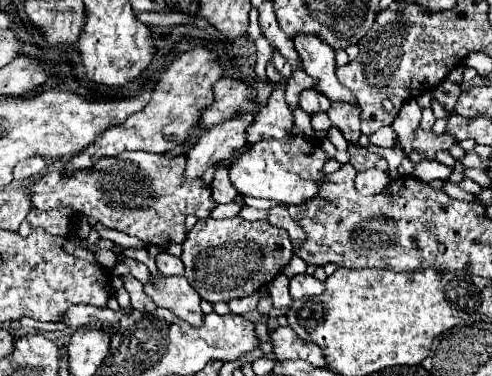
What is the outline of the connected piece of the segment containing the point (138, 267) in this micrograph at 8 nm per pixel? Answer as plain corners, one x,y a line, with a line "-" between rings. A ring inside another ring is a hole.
119,259
119,261
129,261
129,265
131,265
131,275
135,277
135,279
139,279
143,285
147,285
147,281
151,281
151,275
149,275
149,269
147,269
147,265
145,263
139,263
139,261
135,261
135,259

